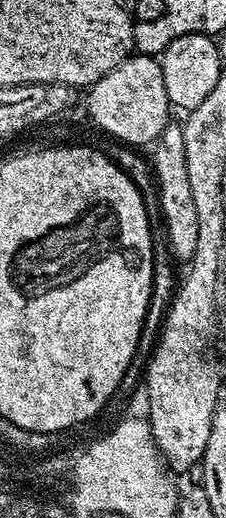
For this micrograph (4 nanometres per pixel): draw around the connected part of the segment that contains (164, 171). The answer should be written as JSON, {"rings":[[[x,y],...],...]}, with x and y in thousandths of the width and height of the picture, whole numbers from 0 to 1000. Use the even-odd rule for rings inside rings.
{"rings":[[[752,241],[721,249],[686,278],[677,307],[668,299],[668,328],[686,340],[686,367],[712,400],[708,421],[730,434],[730,448],[748,459],[748,481],[765,488],[770,502],[832,504],[863,488],[863,473],[881,465],[881,411],[863,411],[863,388],[845,382],[845,349],[827,349],[827,295],[810,288],[810,257],[801,245]]]}

